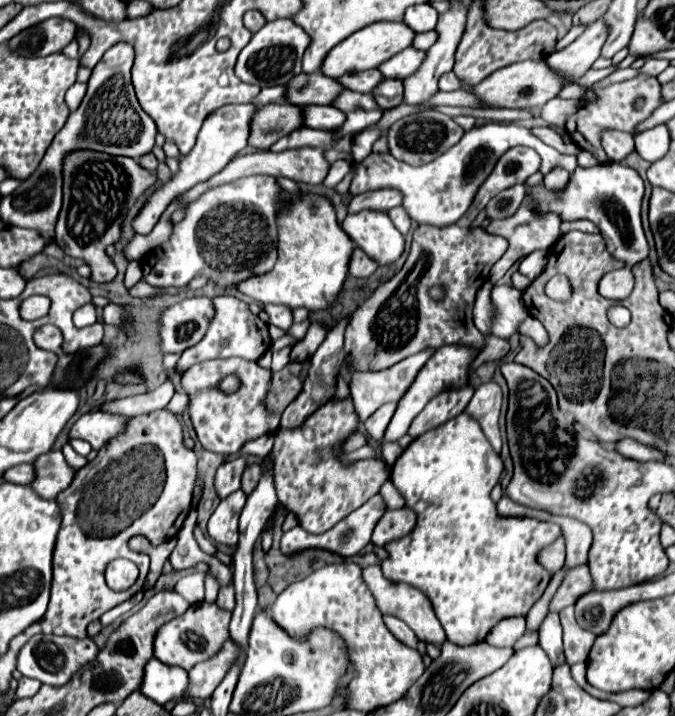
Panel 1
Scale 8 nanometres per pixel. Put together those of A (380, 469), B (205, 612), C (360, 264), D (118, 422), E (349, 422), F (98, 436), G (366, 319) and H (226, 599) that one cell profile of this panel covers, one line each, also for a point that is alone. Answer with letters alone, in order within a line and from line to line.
A E
B
C
D F
G
H

